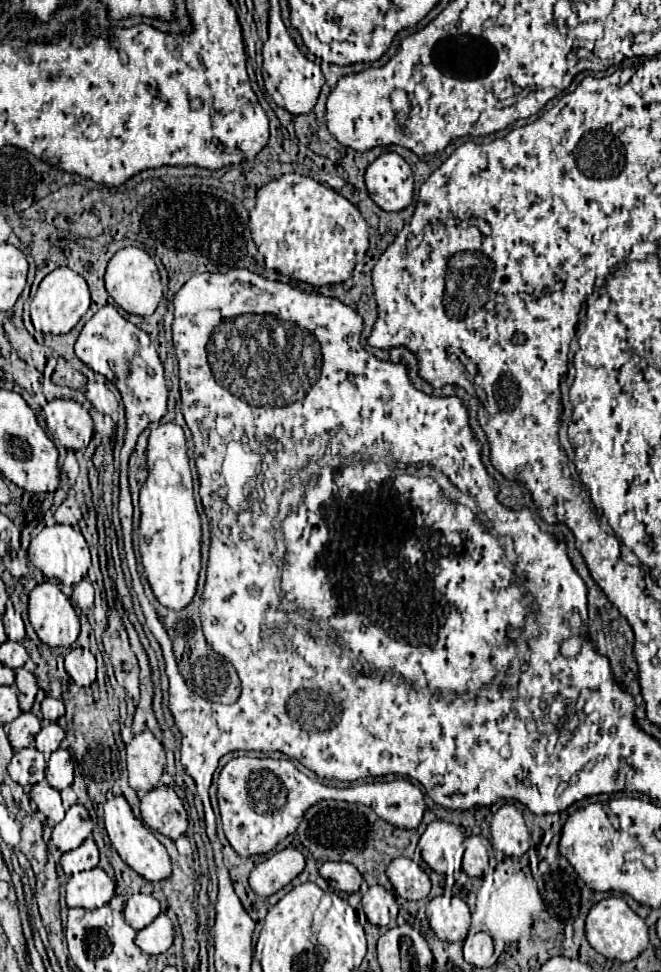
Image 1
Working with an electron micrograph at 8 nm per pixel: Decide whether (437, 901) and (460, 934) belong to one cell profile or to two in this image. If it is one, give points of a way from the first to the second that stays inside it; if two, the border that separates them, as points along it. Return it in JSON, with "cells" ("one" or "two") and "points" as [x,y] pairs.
{"cells":"one","points":[[440,923]]}

